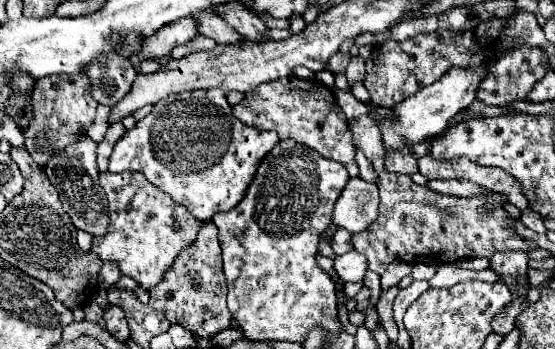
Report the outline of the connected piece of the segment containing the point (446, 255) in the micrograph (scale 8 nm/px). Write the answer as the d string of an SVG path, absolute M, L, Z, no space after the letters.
M370 117L352 119L350 127L352 127L354 145L360 147L366 153L366 157L372 161L374 171L378 175L376 185L378 185L378 191L380 191L380 215L376 217L376 221L368 229L364 229L364 231L360 231L360 233L356 233L352 237L354 249L368 257L370 271L382 275L392 261L404 261L404 263L410 263L410 265L416 265L416 263L440 265L442 261L444 263L456 263L456 261L470 259L470 257L488 257L490 259L496 251L510 251L510 249L514 249L514 251L530 251L530 249L538 247L534 241L522 239L512 229L512 223L516 219L510 217L506 213L506 209L504 209L504 203L508 201L508 197L504 193L490 191L488 195L478 195L478 197L454 197L454 195L436 193L436 191L432 191L428 187L420 187L408 175L388 173L384 169L382 135L380 135L380 129L376 127L374 119L370 119Z

